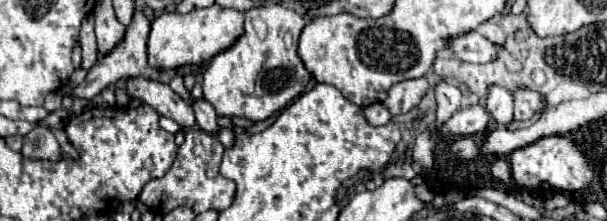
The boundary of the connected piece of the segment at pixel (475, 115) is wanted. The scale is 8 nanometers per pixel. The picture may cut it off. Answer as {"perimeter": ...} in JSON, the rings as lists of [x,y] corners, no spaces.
{"perimeter":[[[470,105],[446,121],[442,135],[480,135],[490,129],[492,121],[494,119],[482,105]]]}

